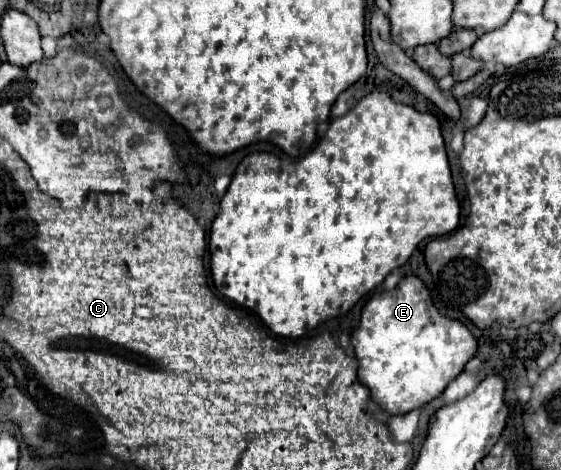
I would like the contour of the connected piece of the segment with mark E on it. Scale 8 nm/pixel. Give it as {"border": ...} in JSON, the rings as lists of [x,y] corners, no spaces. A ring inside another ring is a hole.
{"border":[[[406,276],[396,288],[378,292],[364,304],[360,326],[352,336],[352,346],[358,358],[360,382],[370,388],[372,398],[390,414],[406,414],[434,400],[464,370],[466,362],[478,350],[476,338],[460,320],[440,314],[428,286],[418,276]]]}

